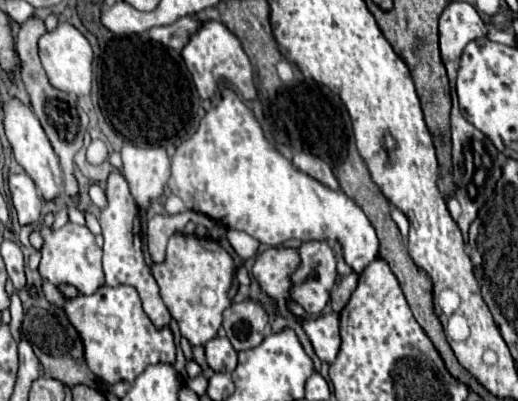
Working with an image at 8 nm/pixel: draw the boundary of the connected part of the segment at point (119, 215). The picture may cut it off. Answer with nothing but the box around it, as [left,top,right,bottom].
[100,170,170,330]

